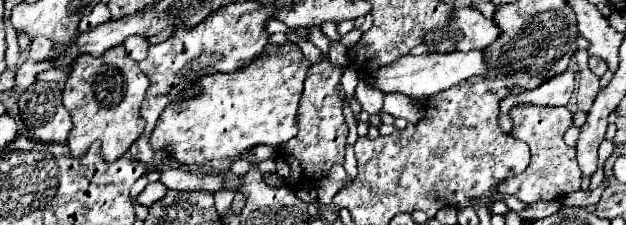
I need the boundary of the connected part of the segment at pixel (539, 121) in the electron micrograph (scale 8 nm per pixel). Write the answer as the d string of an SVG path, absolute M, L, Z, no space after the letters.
M516 105L510 111L510 117L514 121L512 137L522 139L530 145L532 161L528 169L514 179L508 179L498 185L498 191L502 195L514 195L524 203L536 203L536 201L550 201L560 199L572 191L580 189L580 167L576 163L576 149L568 147L564 143L564 133L568 127L572 127L572 113L566 107L534 107L534 105Z

